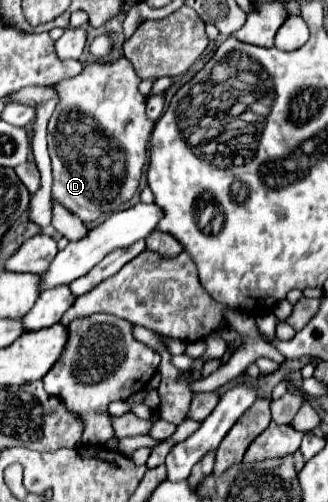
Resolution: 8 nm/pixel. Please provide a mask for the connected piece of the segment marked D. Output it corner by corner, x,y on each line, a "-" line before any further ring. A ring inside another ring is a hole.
119,58
115,62
91,62
83,68
83,72
75,78
63,80
55,84
59,102
49,118
49,156
53,166
53,196
65,208
75,210
75,214
83,222
93,222
103,214
111,214
121,210
137,192
143,166
147,162
147,138
153,130
153,122
145,116
147,98
137,90
141,78
135,74
133,64
127,58
-
77,136
105,136
101,146
93,142
93,146
77,146
-
93,150
93,162
87,152

